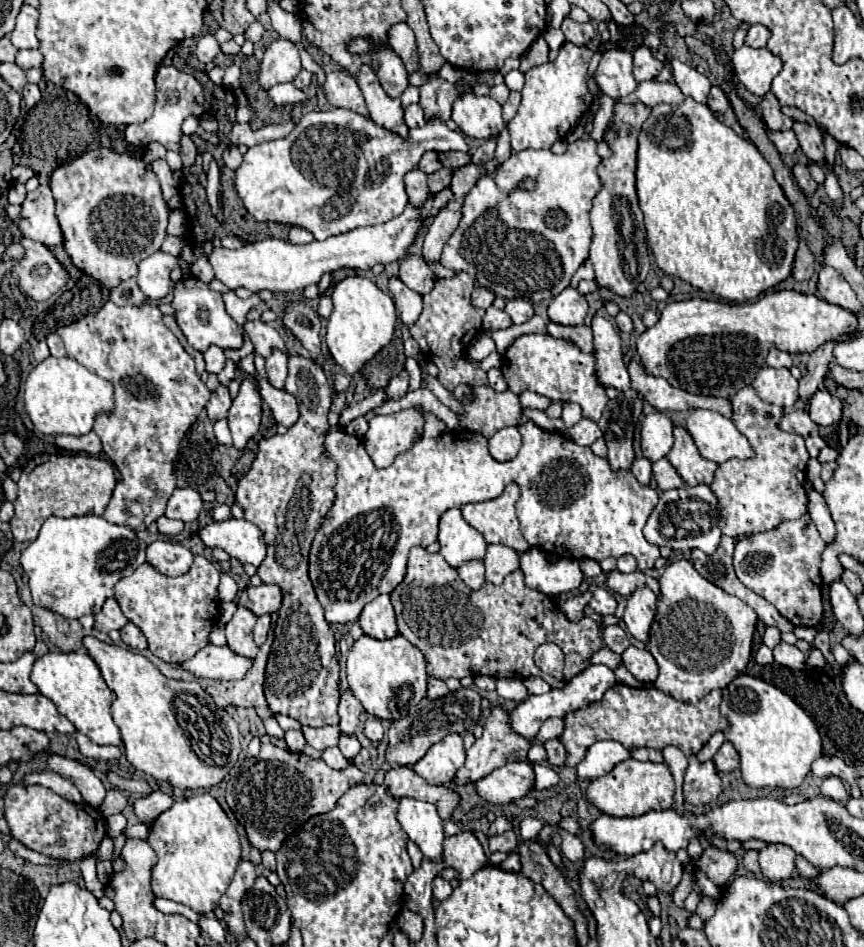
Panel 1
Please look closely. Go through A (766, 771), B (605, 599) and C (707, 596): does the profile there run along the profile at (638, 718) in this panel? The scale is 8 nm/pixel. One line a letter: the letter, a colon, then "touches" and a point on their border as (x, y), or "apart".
A: touches (721, 713)
B: apart
C: touches (681, 700)

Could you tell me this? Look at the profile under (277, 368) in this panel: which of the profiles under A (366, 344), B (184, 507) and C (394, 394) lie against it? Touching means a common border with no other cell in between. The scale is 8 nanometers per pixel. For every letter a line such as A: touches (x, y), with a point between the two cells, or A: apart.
A: apart
B: apart
C: apart

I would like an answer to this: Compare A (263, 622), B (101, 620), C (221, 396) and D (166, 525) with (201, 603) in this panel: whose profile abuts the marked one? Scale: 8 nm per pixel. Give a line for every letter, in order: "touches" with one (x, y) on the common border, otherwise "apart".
A: apart
B: touches (121, 609)
C: apart
D: apart

